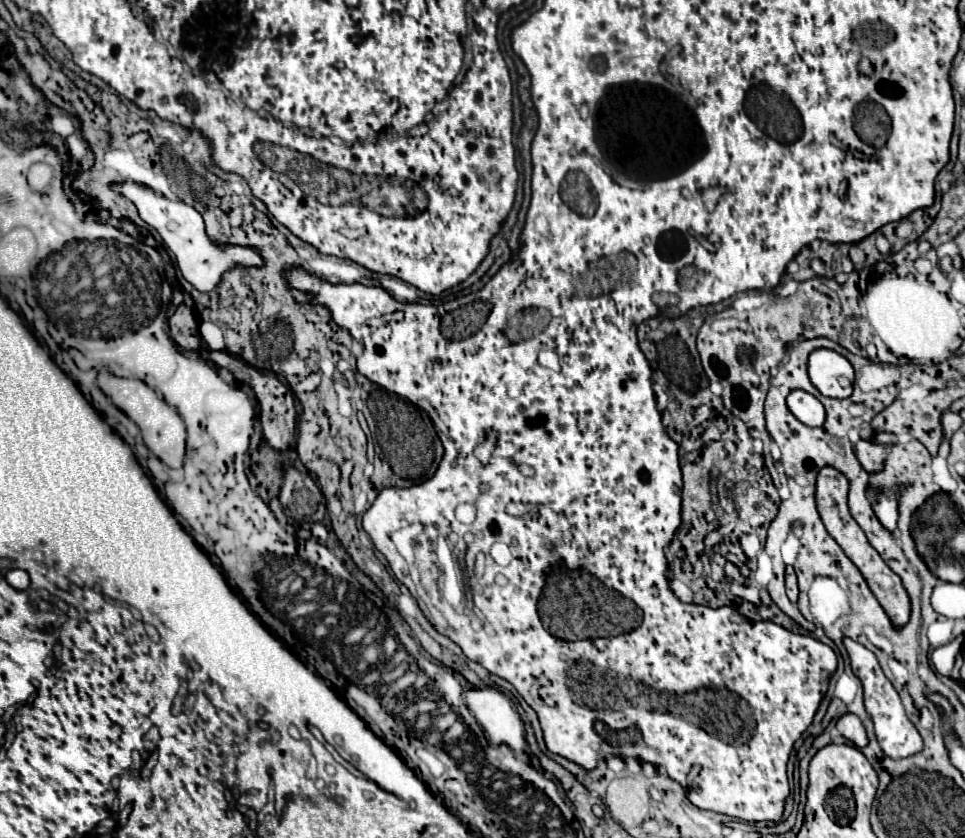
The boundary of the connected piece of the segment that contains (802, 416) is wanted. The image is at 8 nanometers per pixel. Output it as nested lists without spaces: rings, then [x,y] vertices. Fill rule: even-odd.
[[[793,390],[787,396],[787,406],[793,412],[793,416],[807,426],[821,426],[825,422],[823,404],[805,390]]]

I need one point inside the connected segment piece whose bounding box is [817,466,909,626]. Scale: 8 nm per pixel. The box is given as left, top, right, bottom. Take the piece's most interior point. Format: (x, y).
(832, 486)

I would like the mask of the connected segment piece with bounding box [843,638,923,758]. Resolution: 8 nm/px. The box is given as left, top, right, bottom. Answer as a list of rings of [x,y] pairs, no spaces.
[[[843,638],[843,644],[845,644],[847,652],[849,652],[853,674],[863,682],[863,688],[865,688],[865,708],[867,708],[873,724],[875,724],[875,736],[877,736],[883,752],[889,758],[907,758],[911,754],[921,752],[923,740],[921,740],[915,724],[907,718],[899,694],[895,692],[893,684],[883,674],[875,654],[871,650],[867,650],[863,644],[859,644],[859,642],[851,640],[851,638]]]

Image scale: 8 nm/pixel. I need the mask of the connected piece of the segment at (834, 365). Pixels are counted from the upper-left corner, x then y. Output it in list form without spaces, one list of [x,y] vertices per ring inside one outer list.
[[[821,348],[809,354],[809,378],[829,398],[847,398],[853,392],[853,366],[835,350]]]

